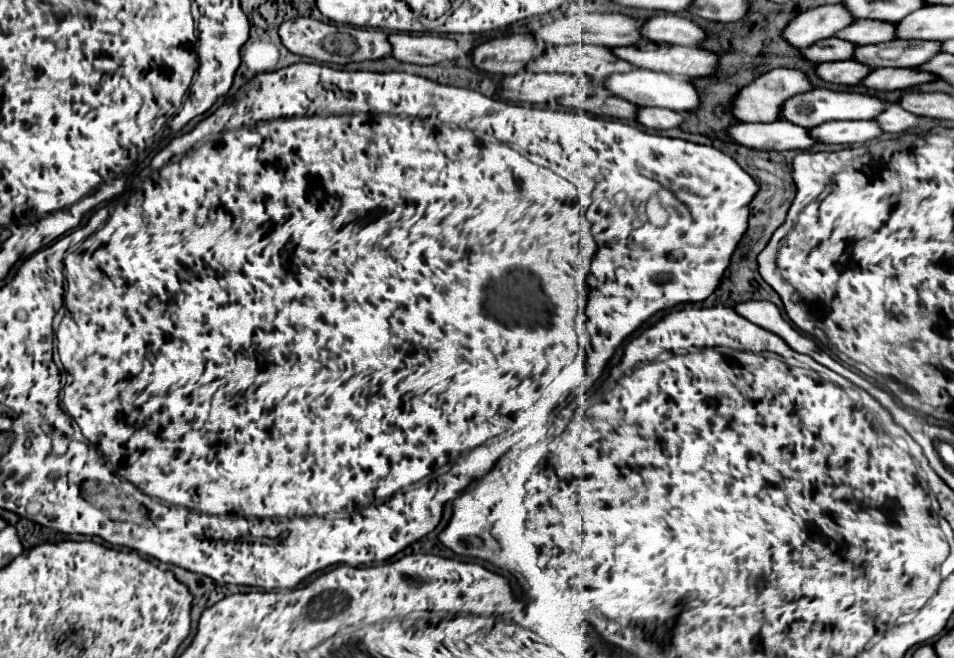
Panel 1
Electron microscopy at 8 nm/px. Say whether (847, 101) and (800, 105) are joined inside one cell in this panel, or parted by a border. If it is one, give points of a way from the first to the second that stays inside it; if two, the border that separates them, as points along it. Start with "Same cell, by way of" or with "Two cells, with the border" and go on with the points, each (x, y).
Same cell, by way of (817, 95)

